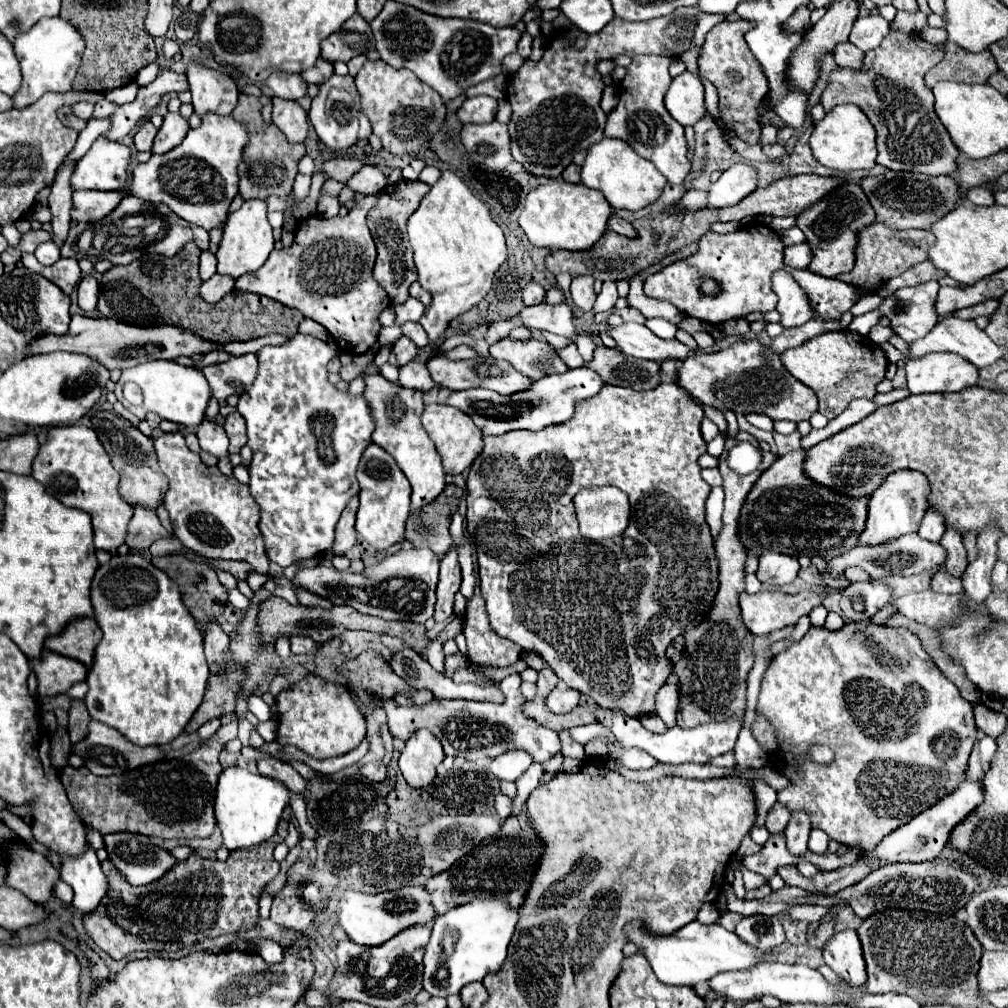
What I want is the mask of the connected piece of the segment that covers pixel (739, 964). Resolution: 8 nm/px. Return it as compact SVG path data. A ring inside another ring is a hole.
M633 920L625 924L625 936L627 942L633 942L643 956L649 960L655 976L663 984L687 984L693 986L701 980L711 980L719 972L729 972L729 970L745 970L755 964L765 962L765 952L759 948L753 948L745 944L737 934L725 930L721 924L715 926L705 926L697 920L689 922L687 926L679 928L673 934L653 934L651 930L645 928L641 920Z

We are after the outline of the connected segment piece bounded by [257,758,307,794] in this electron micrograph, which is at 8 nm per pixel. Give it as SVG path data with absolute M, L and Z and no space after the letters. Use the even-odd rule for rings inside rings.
M267 758L267 760L259 760L257 768L259 768L259 774L269 776L273 780L281 780L281 784L285 784L285 788L289 788L289 792L293 792L293 794L305 794L307 782L293 770L291 764Z

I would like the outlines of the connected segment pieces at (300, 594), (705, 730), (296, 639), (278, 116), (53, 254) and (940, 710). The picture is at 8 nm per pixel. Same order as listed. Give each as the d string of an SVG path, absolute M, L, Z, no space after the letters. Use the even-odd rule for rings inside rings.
M293 588L293 592L295 592L299 604L303 604L303 606L323 606L323 608L331 608L331 604L325 598L313 596L311 592L305 592L305 588Z
M615 712L613 716L613 736L617 738L617 744L621 748L639 748L647 754L651 754L657 762L661 764L685 764L685 762L695 762L695 764L707 764L715 756L731 752L735 748L739 730L741 730L741 720L729 718L725 722L713 722L713 724L703 724L691 730L683 730L679 726L669 728L665 734L653 734L641 726L639 720L635 718L625 718L621 712Z
M291 636L289 640L291 640L291 652L293 654L309 654L309 652L313 652L317 648L313 640L303 638L303 636Z
M273 98L273 124L289 142L303 142L307 138L307 112L297 102Z
M45 242L45 244L41 244L41 246L35 250L35 258L37 258L41 264L51 266L51 264L55 264L55 262L61 258L61 254L59 254L59 248L57 248L53 242Z
M869 620L849 622L839 632L829 632L825 628L809 628L809 632L803 636L801 642L793 644L789 650L781 652L779 656L775 656L771 660L767 672L763 674L757 710L775 726L777 738L779 738L779 750L783 754L789 754L789 758L791 758L791 760L773 760L771 758L771 764L791 780L791 786L779 792L779 802L785 808L789 808L791 812L805 810L811 816L813 828L819 828L819 830L827 832L831 840L837 840L839 844L845 844L845 846L855 846L861 852L867 852L877 842L881 842L883 836L887 836L889 832L893 832L895 828L909 822L913 816L931 808L933 804L937 804L937 800L941 800L949 792L953 792L953 788L957 788L957 784L961 784L961 780L965 778L967 760L969 760L969 754L977 740L977 726L975 726L971 704L967 700L963 700L957 686L939 672L939 668L933 664L931 656L923 650L919 638L913 632L909 632L907 628L875 626L875 624L869 624ZM815 744L829 746L835 752L835 760L829 766L819 766L819 764L813 764L807 760L805 754Z

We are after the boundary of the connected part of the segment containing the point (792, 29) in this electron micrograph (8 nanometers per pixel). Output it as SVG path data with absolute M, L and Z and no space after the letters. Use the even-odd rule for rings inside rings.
M807 6L799 7L784 23L784 32L787 34L801 32L805 25L810 23L810 14Z

